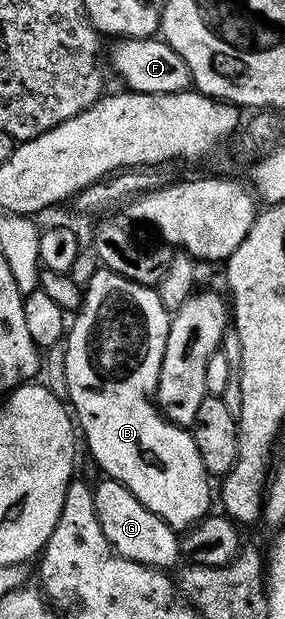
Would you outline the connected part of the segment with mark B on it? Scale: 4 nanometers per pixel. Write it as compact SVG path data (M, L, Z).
M99 269L90 277L87 286L83 288L83 302L80 304L79 310L75 312L74 318L76 320L73 323L71 320L70 326L67 328L66 346L64 347L66 382L69 386L67 402L74 412L74 419L82 432L83 442L84 439L88 442L88 451L92 454L93 461L104 470L103 474L107 478L116 479L123 487L128 487L130 493L134 493L134 497L138 497L138 501L142 501L142 505L146 505L146 509L150 509L150 513L162 517L162 521L170 524L173 531L177 533L187 531L188 528L193 527L198 520L203 519L213 510L212 487L208 484L210 476L208 470L202 465L202 457L198 457L198 445L194 445L191 430L171 423L169 419L161 415L160 408L156 406L156 386L158 385L158 373L162 369L162 357L166 353L170 314L163 307L156 290L151 286L136 284L116 272Z

